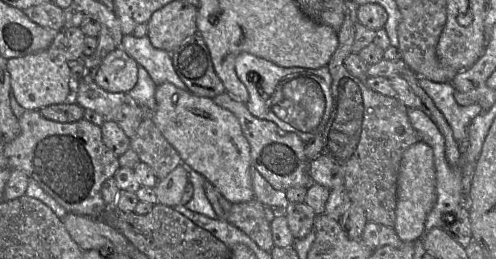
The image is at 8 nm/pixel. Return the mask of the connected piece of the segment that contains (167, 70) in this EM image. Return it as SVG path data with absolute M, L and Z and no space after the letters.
M133 34L123 35L121 48L146 69L157 86L171 83L187 90L174 69L171 53L155 48L147 36L137 38Z

